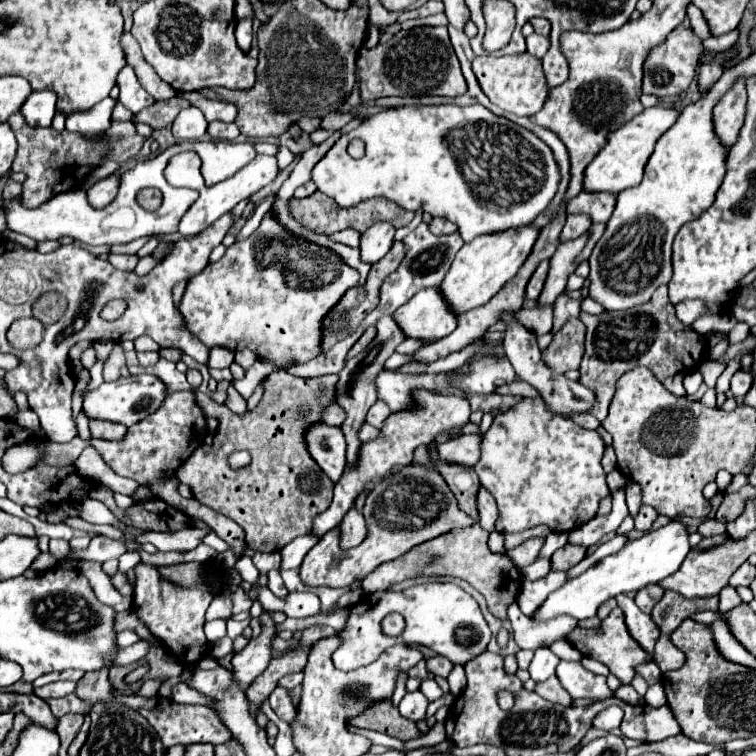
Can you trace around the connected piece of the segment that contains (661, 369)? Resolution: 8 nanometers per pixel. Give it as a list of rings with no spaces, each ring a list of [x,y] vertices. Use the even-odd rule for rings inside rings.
[[[659,286],[647,304],[631,310],[603,312],[599,316],[581,312],[581,322],[587,326],[587,338],[585,356],[579,366],[579,382],[595,392],[595,408],[591,408],[589,414],[593,414],[597,420],[605,420],[607,416],[607,406],[615,394],[615,382],[637,366],[647,366],[669,392],[675,396],[685,396],[683,378],[687,376],[687,370],[689,374],[699,370],[701,360],[705,360],[705,352],[709,350],[705,336],[701,338],[693,330],[683,330],[683,324],[675,318],[675,308],[667,298],[667,286]],[[687,334],[691,334],[691,338],[687,338]]]

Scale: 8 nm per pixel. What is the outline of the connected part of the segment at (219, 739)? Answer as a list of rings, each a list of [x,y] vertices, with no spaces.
[[[127,696],[123,700],[119,700],[131,708],[135,708],[137,712],[141,712],[151,726],[157,730],[159,738],[163,740],[163,744],[167,748],[175,746],[175,744],[193,744],[193,742],[209,742],[209,744],[225,744],[227,740],[231,740],[231,732],[227,732],[227,726],[219,720],[219,714],[213,708],[207,706],[185,706],[185,704],[175,704],[167,698],[141,698],[141,696]]]

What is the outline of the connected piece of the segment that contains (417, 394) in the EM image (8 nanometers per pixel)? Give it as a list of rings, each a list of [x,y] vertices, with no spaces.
[[[417,388],[411,392],[415,404],[411,408],[405,408],[405,410],[399,410],[399,412],[393,412],[385,422],[383,422],[383,428],[379,432],[379,436],[375,440],[369,440],[369,442],[363,442],[361,448],[359,448],[359,460],[353,464],[353,466],[345,466],[345,472],[341,476],[341,480],[335,484],[335,496],[333,496],[333,502],[331,506],[321,512],[317,518],[315,518],[315,524],[313,524],[313,532],[323,536],[325,532],[329,532],[331,528],[335,528],[347,510],[353,508],[355,504],[355,496],[359,496],[359,492],[363,492],[365,484],[373,482],[373,480],[379,480],[383,478],[393,466],[405,466],[405,464],[411,464],[411,458],[413,458],[413,450],[421,444],[431,444],[435,442],[435,438],[441,434],[441,432],[449,432],[451,434],[451,440],[459,438],[461,436],[461,426],[465,426],[469,422],[469,402],[463,400],[463,398],[457,398],[457,396],[439,396],[439,394],[431,394],[423,388]]]

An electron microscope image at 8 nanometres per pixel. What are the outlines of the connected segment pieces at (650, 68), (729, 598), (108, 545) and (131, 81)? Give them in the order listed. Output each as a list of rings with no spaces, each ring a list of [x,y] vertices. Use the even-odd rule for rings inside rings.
[[[677,26],[667,40],[659,46],[653,48],[651,54],[645,60],[645,76],[643,76],[643,94],[655,94],[655,96],[675,96],[681,94],[689,88],[689,84],[695,78],[695,68],[699,62],[699,54],[701,54],[703,46],[701,40],[693,34],[693,30],[689,26]]]
[[[726,586],[719,593],[719,610],[725,612],[742,602],[736,589],[732,586]]]
[[[97,536],[91,540],[86,551],[72,551],[67,561],[76,561],[76,557],[82,560],[92,560],[95,562],[107,562],[111,558],[119,558],[125,552],[125,544],[119,540],[111,540],[107,536]]]
[[[125,66],[125,68],[119,72],[119,76],[117,76],[117,86],[121,88],[117,100],[119,100],[125,108],[129,108],[133,114],[141,112],[143,108],[147,108],[147,106],[151,106],[151,104],[155,102],[153,96],[139,84],[139,80],[137,80],[137,76],[135,76],[135,72],[133,72],[131,66]]]

